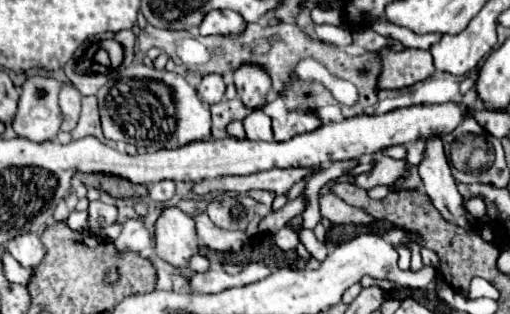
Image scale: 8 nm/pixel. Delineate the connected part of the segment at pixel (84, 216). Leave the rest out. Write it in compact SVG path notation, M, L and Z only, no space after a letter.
M74 211L66 219L66 223L70 223L70 229L74 229L74 231L84 231L84 229L88 229L88 213L86 211Z

